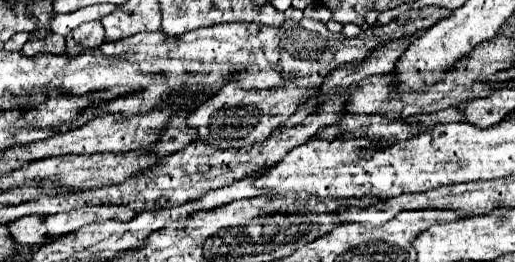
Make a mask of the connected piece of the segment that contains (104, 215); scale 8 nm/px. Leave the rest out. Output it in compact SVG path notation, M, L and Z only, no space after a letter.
M87 205L83 209L73 209L67 213L57 213L57 215L47 215L45 225L47 225L47 237L55 239L67 233L79 231L83 225L95 223L95 221L105 221L105 219L119 219L119 221L129 221L135 217L133 209L127 209L127 205Z

